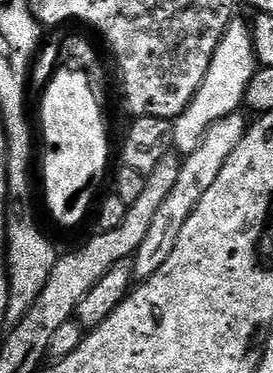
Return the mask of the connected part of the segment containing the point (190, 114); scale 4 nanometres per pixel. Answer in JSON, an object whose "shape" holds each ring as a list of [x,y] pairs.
{"shape":[[[241,18],[230,21],[226,32],[220,38],[220,46],[216,46],[216,54],[212,54],[212,66],[208,66],[208,74],[204,74],[204,82],[200,82],[200,90],[188,102],[188,106],[173,120],[173,151],[184,158],[200,146],[204,134],[208,134],[208,126],[220,122],[225,116],[239,111],[243,107],[246,90],[256,71],[254,55],[254,33],[251,25]]]}

